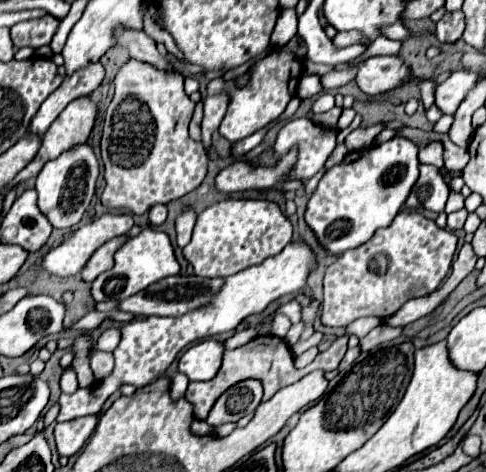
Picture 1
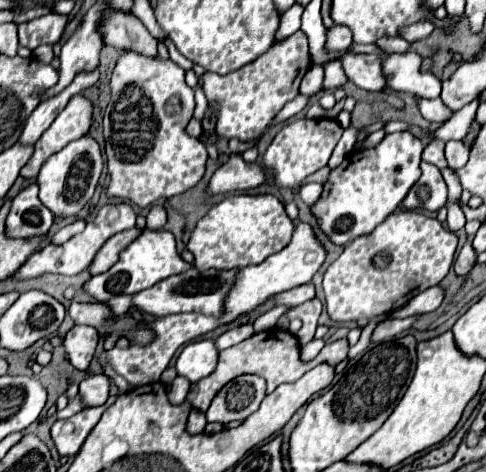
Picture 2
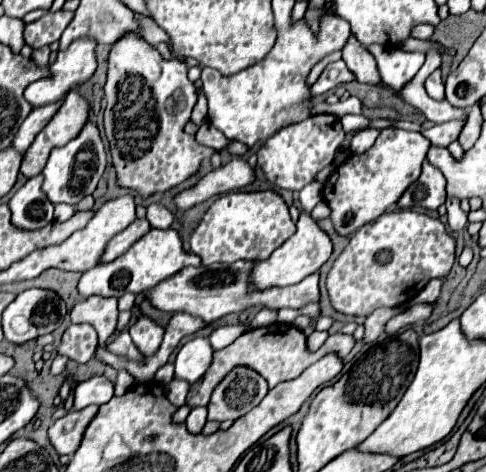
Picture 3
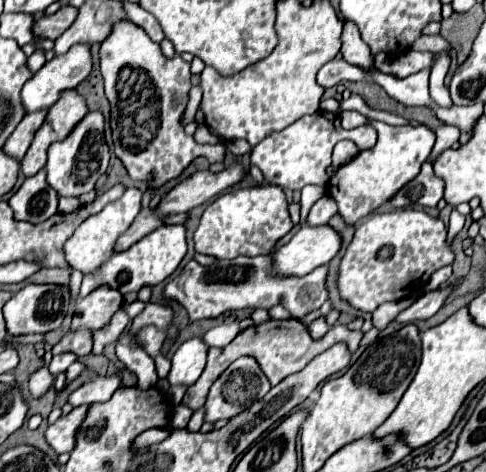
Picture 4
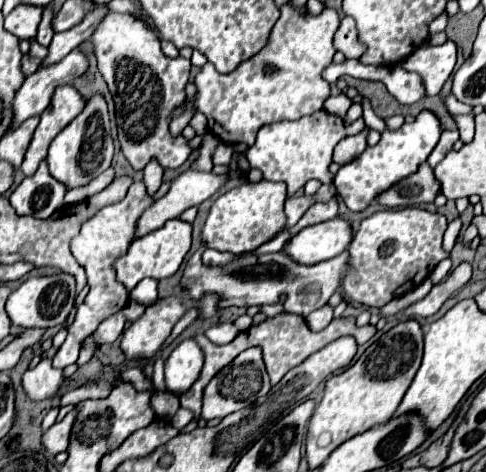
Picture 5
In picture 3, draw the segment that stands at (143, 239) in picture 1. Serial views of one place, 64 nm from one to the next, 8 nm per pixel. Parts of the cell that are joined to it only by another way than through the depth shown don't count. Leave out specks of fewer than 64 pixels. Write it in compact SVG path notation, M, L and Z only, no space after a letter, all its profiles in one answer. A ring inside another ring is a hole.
M154 228L146 236L142 236L126 254L118 256L112 262L98 264L96 268L84 272L80 282L78 282L78 292L84 298L94 296L94 294L100 294L100 296L122 296L126 292L140 294L140 292L146 292L146 290L154 288L158 282L174 276L180 268L188 266L186 256L188 254L182 248L182 238L180 238L178 230L174 230L174 228L168 228L168 230Z

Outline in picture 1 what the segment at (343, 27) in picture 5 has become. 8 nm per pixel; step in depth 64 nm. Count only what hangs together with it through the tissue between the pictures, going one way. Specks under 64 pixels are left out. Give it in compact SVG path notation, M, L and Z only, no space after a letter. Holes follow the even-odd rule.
M372 56L358 64L346 62L334 66L336 70L356 68L356 82L358 88L370 96L382 94L396 86L402 86L408 78L408 64L398 56Z

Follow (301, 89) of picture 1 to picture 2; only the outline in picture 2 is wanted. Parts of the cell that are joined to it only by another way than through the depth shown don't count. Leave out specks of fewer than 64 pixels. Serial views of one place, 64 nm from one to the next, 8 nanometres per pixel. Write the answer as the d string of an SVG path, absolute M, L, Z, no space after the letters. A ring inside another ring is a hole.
M325 64L311 66L300 84L301 94L313 96L323 89L324 66Z

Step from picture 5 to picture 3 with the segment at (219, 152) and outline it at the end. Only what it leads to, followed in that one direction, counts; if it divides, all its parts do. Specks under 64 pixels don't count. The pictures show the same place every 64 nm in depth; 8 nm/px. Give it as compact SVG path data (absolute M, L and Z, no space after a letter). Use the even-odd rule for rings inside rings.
M128 32L110 46L108 80L104 86L108 102L104 130L110 140L112 164L118 172L120 186L132 188L144 198L166 192L194 174L203 159L216 153L184 132L184 124L190 120L197 102L196 91L188 80L186 62L178 58L164 60L138 32Z

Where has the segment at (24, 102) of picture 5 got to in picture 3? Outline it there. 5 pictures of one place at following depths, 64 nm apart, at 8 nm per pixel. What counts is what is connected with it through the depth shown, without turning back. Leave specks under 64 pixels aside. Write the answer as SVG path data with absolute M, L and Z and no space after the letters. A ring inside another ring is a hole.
M80 38L74 40L64 52L58 52L58 58L48 66L50 76L28 84L24 90L24 98L32 104L32 108L58 102L72 88L84 84L96 70L94 48L94 40Z

